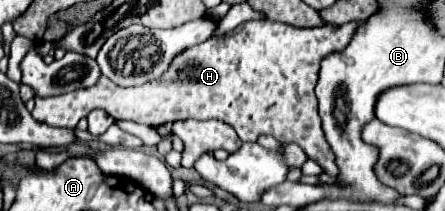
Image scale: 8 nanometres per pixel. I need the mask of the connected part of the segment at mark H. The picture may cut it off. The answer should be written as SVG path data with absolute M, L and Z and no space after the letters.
M270 19L246 21L224 37L212 37L190 51L180 53L162 79L142 87L124 89L110 79L100 77L94 87L48 99L34 99L36 105L32 117L52 127L70 129L74 129L92 109L104 109L114 119L130 119L152 127L166 121L174 123L178 119L220 119L232 125L242 141L256 141L264 133L272 135L282 145L296 143L326 171L326 175L336 177L338 167L322 133L314 87L320 61L326 55L342 51L360 23L362 21L296 29Z

